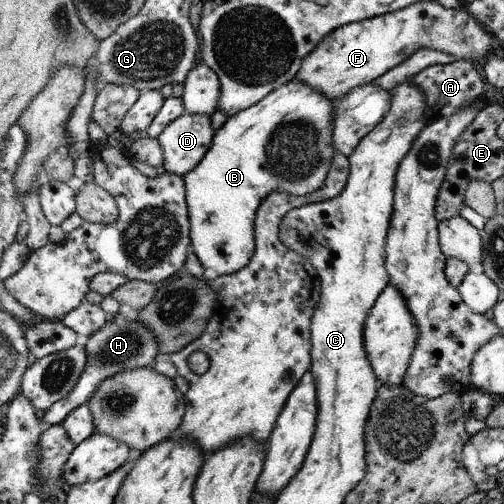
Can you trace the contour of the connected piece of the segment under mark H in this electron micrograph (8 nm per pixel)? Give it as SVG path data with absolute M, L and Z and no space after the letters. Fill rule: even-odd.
M116 314L112 320L107 321L104 328L100 328L96 334L90 336L85 346L86 352L89 353L89 361L86 362L86 370L82 372L82 378L78 380L77 387L66 398L58 400L42 414L43 427L61 425L74 410L88 403L104 380L120 374L124 370L150 366L150 362L154 362L154 358L158 355L158 341L152 330L148 326L144 326L139 318L126 320L122 314Z

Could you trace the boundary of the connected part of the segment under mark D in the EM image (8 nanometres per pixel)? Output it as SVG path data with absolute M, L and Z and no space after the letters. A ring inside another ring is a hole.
M184 113L170 122L157 138L164 153L166 172L181 177L188 175L208 154L213 144L211 116Z

